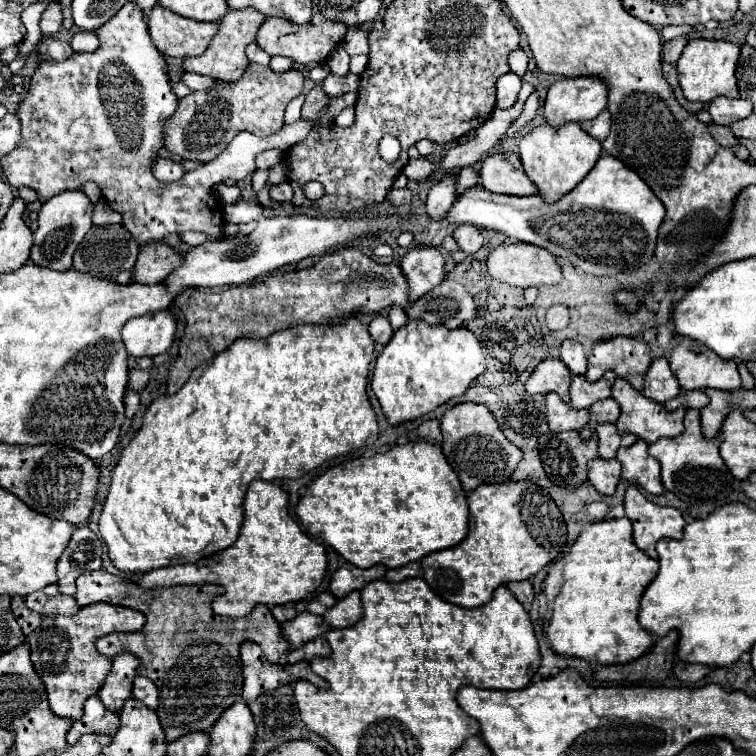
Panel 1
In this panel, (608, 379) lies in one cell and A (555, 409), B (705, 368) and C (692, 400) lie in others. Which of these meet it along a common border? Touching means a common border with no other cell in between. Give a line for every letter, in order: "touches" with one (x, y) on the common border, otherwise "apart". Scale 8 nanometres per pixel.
A: touches (577, 409)
B: apart
C: apart

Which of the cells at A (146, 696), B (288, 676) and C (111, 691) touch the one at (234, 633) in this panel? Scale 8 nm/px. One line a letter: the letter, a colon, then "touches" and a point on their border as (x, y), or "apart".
A: touches (155, 685)
B: touches (242, 664)
C: touches (138, 667)

